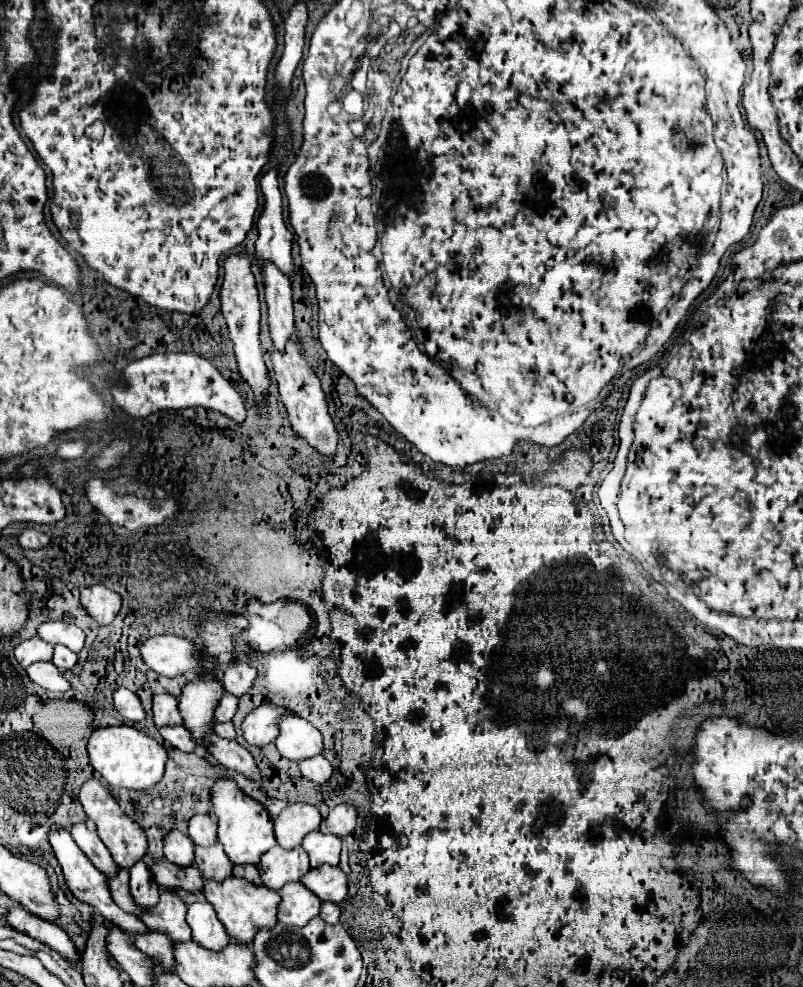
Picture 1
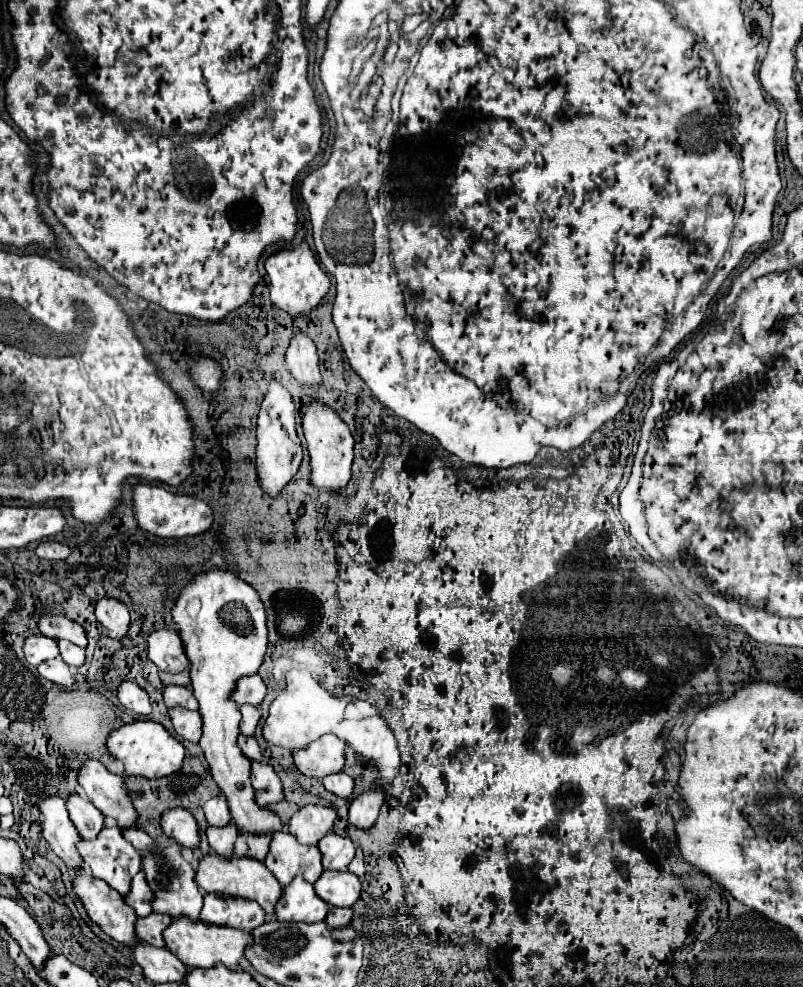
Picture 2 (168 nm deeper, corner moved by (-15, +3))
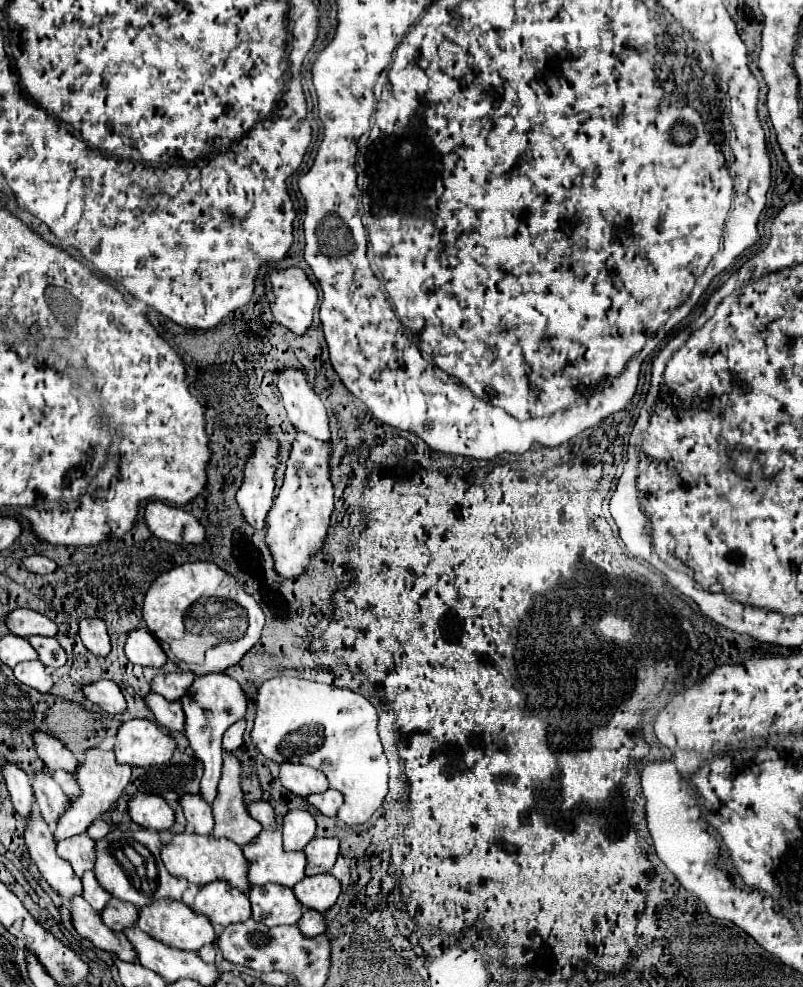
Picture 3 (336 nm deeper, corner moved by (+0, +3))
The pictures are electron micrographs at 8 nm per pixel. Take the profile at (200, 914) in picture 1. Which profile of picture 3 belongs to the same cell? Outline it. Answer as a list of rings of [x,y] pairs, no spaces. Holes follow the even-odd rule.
[[[223,881],[201,887],[189,907],[199,915],[209,917],[213,925],[221,927],[241,923],[251,917],[249,899],[243,897],[239,889],[233,889]]]

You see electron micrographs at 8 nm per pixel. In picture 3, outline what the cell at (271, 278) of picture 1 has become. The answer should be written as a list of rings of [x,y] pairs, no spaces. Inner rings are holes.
[[[285,367],[279,375],[277,387],[295,429],[309,433],[315,439],[329,441],[327,411],[317,393],[309,387],[305,373],[297,367]]]

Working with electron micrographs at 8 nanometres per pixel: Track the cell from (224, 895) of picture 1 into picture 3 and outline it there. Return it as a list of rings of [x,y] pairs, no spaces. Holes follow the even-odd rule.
[[[179,833],[179,835],[173,835],[171,843],[165,843],[161,857],[165,861],[167,871],[173,873],[173,877],[187,879],[189,883],[195,883],[195,885],[225,881],[237,887],[239,891],[243,891],[245,895],[249,895],[251,891],[249,879],[247,879],[249,863],[241,847],[229,839],[213,839],[211,835],[195,835],[195,833]]]

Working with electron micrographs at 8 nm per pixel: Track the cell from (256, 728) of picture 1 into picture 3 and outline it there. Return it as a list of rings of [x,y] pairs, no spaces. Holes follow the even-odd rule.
[[[273,677],[259,687],[255,705],[257,713],[251,739],[257,749],[275,763],[295,761],[321,769],[329,779],[329,787],[341,791],[345,797],[345,803],[337,811],[339,821],[343,821],[345,825],[359,825],[365,823],[379,809],[383,797],[387,795],[389,767],[377,729],[377,711],[363,695],[341,687],[305,681],[299,677]]]

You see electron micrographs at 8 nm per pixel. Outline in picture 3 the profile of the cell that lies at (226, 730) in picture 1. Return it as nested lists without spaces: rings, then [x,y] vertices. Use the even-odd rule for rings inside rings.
[[[223,751],[223,771],[219,793],[213,803],[213,817],[213,837],[225,837],[239,847],[251,843],[263,829],[253,817],[249,817],[245,809],[245,799],[241,791],[241,761],[229,751]]]

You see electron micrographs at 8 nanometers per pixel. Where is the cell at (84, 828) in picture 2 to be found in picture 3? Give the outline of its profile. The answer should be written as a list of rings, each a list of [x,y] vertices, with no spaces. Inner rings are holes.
[[[35,775],[33,777],[33,793],[35,793],[35,801],[41,809],[43,819],[53,825],[57,823],[65,811],[69,809],[71,799],[65,795],[65,791],[61,789],[61,785],[51,777],[51,775]]]

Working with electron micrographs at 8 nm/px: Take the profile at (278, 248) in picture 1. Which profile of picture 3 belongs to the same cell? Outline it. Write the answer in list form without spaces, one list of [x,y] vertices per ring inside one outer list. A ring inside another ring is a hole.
[[[287,267],[287,269],[277,269],[275,275],[269,273],[263,277],[263,289],[265,289],[265,299],[271,307],[271,313],[277,323],[285,325],[293,333],[301,335],[309,329],[313,321],[313,309],[317,303],[317,287],[311,283],[307,273],[299,267]]]

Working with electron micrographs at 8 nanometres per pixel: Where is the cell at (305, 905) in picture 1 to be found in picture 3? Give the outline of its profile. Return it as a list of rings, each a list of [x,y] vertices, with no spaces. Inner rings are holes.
[[[283,885],[253,887],[249,893],[249,901],[253,919],[261,921],[267,927],[295,925],[303,915],[303,907],[299,905],[293,889]]]

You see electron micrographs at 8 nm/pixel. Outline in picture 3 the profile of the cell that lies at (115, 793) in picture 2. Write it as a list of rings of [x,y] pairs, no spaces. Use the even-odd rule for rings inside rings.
[[[37,731],[37,733],[33,733],[33,741],[37,745],[37,755],[45,761],[45,765],[51,771],[59,771],[61,769],[65,773],[75,775],[75,771],[79,767],[79,761],[75,759],[75,755],[59,739]]]

